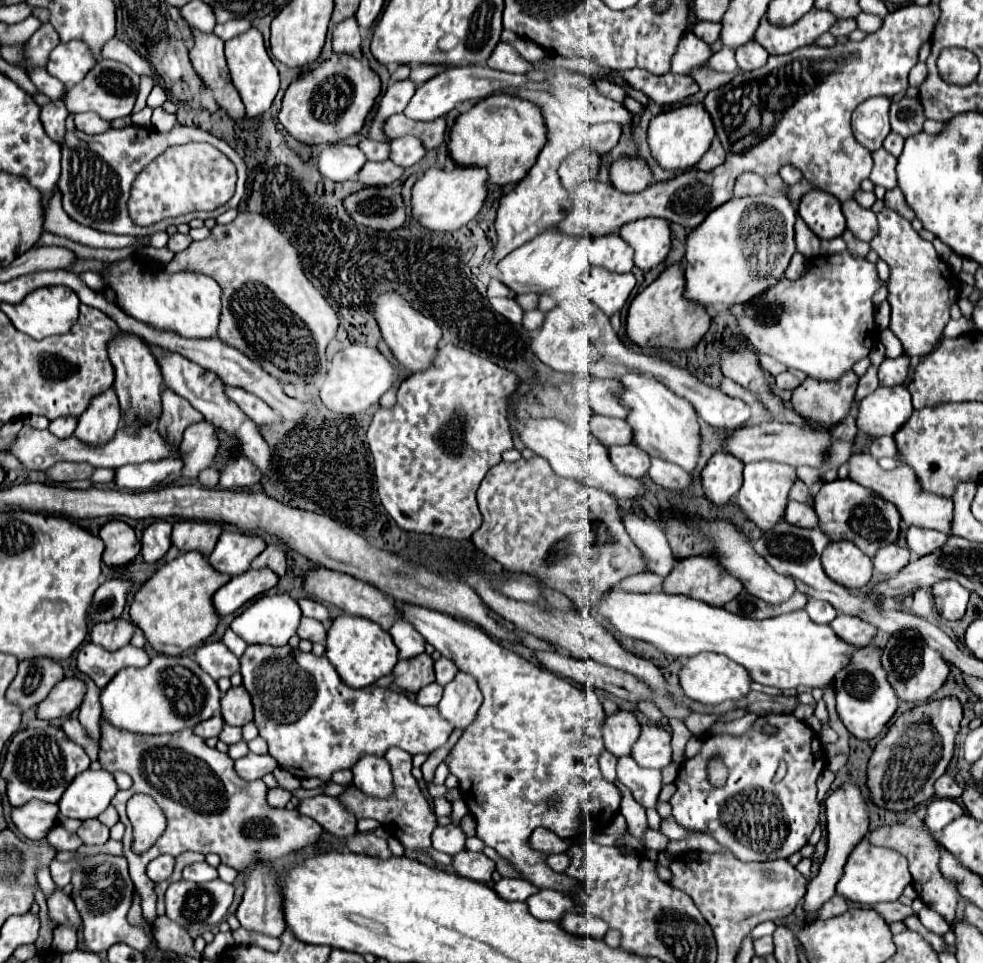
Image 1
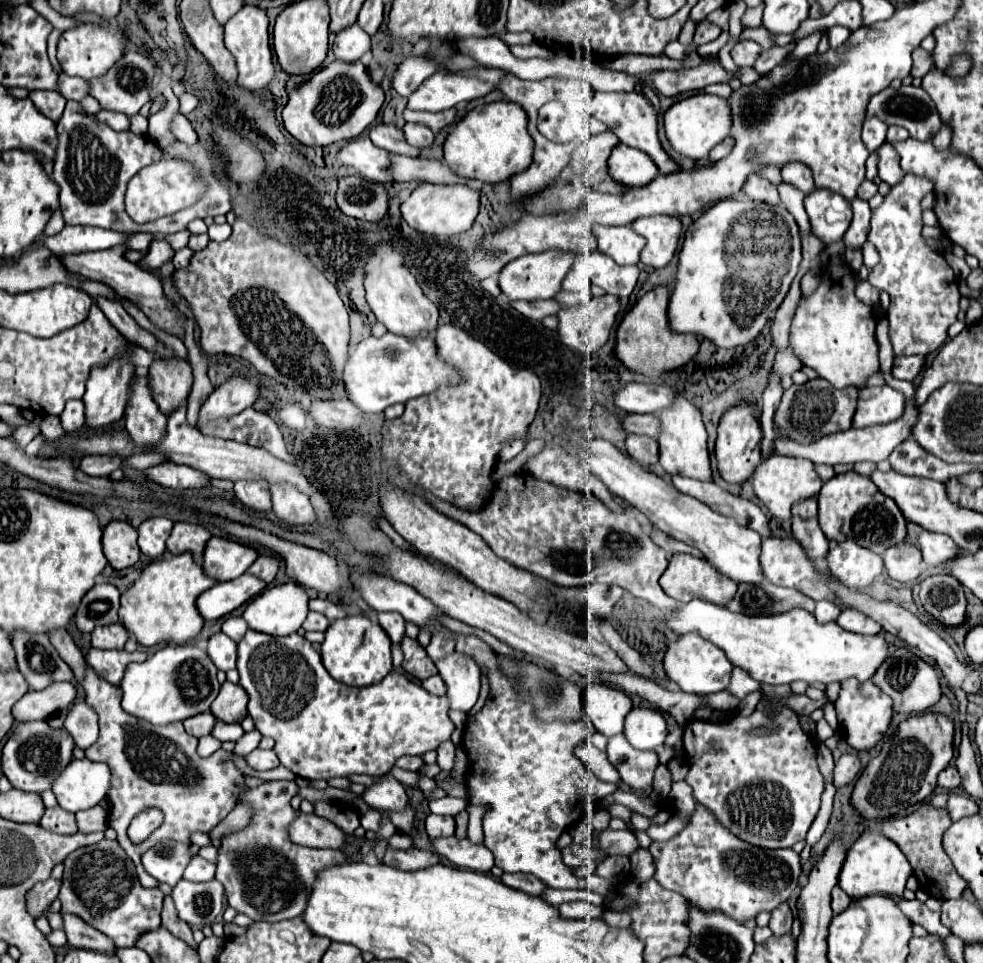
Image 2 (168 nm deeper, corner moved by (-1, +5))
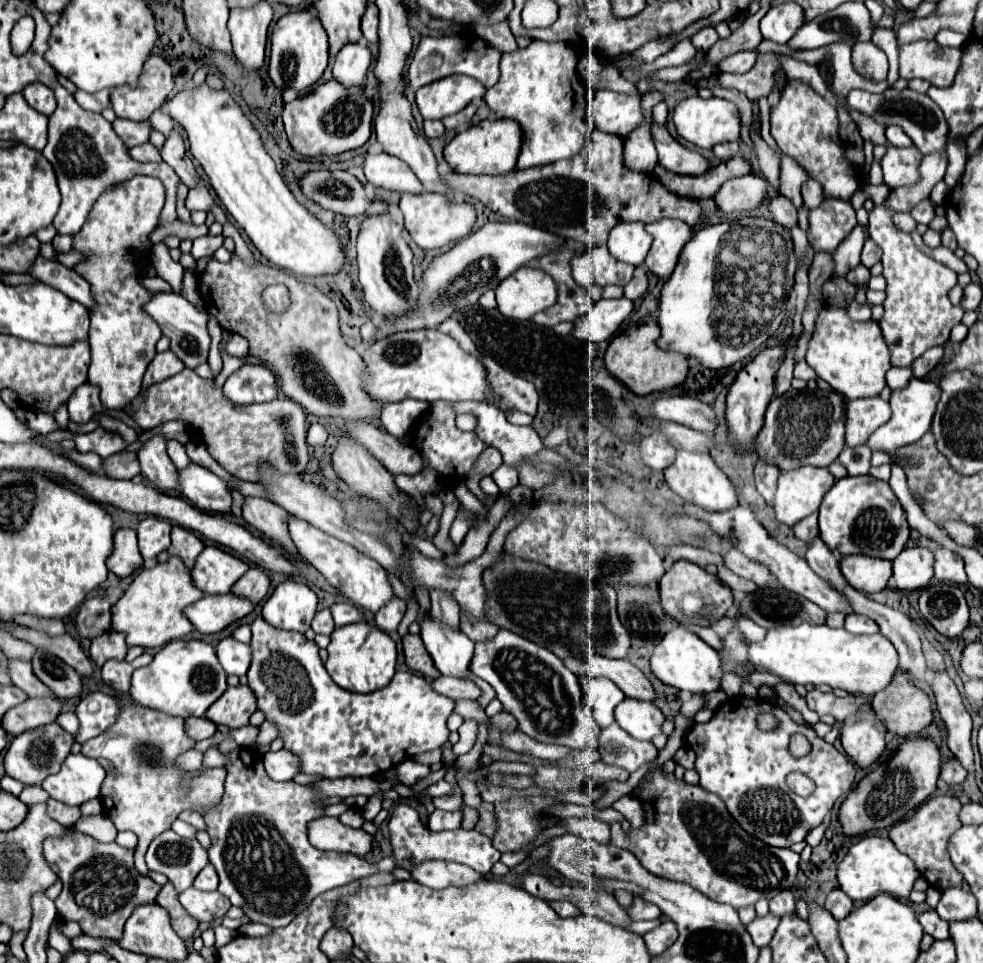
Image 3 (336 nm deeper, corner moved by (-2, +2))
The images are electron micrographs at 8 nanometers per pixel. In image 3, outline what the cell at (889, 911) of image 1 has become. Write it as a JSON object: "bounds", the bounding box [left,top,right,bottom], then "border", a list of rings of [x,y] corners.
{"bounds":[918,910,950,940],"border":[[[926,910],[918,916],[918,922],[922,924],[924,932],[928,932],[930,936],[934,936],[936,940],[946,940],[950,938],[950,932],[948,932],[948,922],[942,920],[934,910]]]}

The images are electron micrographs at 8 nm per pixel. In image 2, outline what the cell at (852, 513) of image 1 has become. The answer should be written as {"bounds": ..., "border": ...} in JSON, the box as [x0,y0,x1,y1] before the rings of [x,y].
{"bounds":[819,471,907,553],"border":[[[855,471],[835,475],[819,491],[819,525],[829,541],[855,541],[873,553],[885,553],[891,545],[897,545],[907,535],[907,521],[895,501],[883,495],[877,485]]]}

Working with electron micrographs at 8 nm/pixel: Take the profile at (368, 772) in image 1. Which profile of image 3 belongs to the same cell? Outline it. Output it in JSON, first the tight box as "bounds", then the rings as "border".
{"bounds":[390,802,500,874],"border":[[[398,802],[394,804],[394,810],[390,814],[390,840],[392,840],[392,848],[394,848],[394,856],[396,856],[396,866],[410,870],[412,866],[424,862],[424,860],[452,860],[458,864],[466,864],[470,868],[474,868],[480,874],[490,874],[492,866],[500,860],[500,852],[496,852],[496,848],[492,848],[492,842],[488,836],[476,832],[476,830],[452,830],[452,832],[430,832],[426,826],[420,824],[418,820],[418,812],[412,810],[408,804]]]}

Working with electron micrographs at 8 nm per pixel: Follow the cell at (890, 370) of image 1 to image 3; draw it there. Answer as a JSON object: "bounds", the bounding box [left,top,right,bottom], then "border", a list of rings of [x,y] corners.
{"bounds":[910,346,944,378],"border":[[[940,346],[930,348],[928,352],[924,352],[920,358],[916,358],[916,360],[912,362],[912,366],[910,366],[912,376],[914,376],[914,378],[924,378],[924,376],[942,360],[942,354],[944,354],[944,350],[942,350]]]}

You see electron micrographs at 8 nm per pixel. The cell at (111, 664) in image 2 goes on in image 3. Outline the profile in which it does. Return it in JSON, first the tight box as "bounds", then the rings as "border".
{"bounds":[102,654,152,694],"border":[[[142,654],[142,656],[138,656],[138,658],[132,660],[132,662],[126,662],[126,660],[122,660],[122,662],[118,662],[118,660],[108,660],[108,662],[102,666],[102,680],[104,680],[110,688],[114,688],[118,694],[126,694],[128,688],[130,688],[130,676],[132,676],[132,672],[134,672],[136,668],[146,666],[150,660],[152,660],[150,654]]]}

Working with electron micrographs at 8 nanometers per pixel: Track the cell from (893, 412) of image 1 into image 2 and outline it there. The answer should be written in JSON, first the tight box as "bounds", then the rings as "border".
{"bounds":[853,387,905,429],"border":[[[863,387],[859,389],[857,411],[853,417],[853,427],[863,429],[879,423],[891,423],[903,415],[905,397],[897,389],[885,387]]]}

